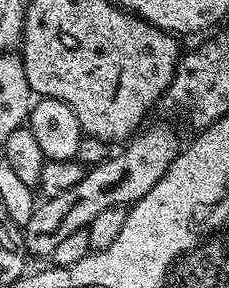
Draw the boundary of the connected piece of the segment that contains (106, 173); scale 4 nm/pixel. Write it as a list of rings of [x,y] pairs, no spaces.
[[[167,122],[149,126],[140,129],[126,145],[119,148],[124,150],[116,149],[103,162],[92,165],[83,173],[81,180],[73,184],[73,188],[68,188],[58,196],[43,198],[36,205],[33,216],[25,227],[28,255],[35,257],[36,254],[37,257],[46,259],[53,248],[61,244],[61,240],[66,240],[72,232],[86,230],[100,212],[105,212],[105,208],[130,207],[141,200],[141,196],[145,196],[145,192],[149,192],[149,188],[153,188],[153,184],[161,180],[161,176],[165,176],[169,164],[173,164],[181,149],[179,130]]]

